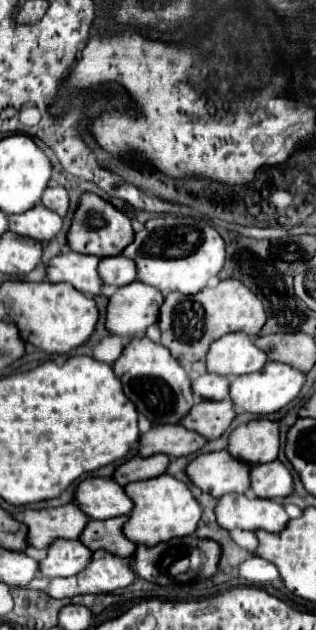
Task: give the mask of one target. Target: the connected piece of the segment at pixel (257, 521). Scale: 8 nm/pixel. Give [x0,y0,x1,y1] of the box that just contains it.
[215,494,289,532]

